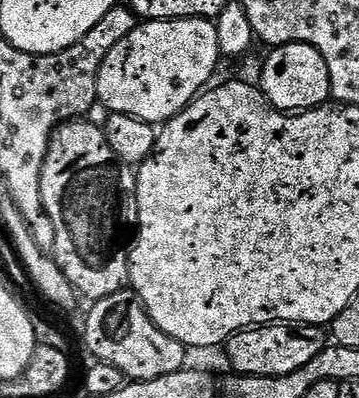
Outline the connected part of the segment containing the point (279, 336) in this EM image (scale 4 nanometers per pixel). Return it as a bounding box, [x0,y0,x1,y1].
[225,323,329,376]

